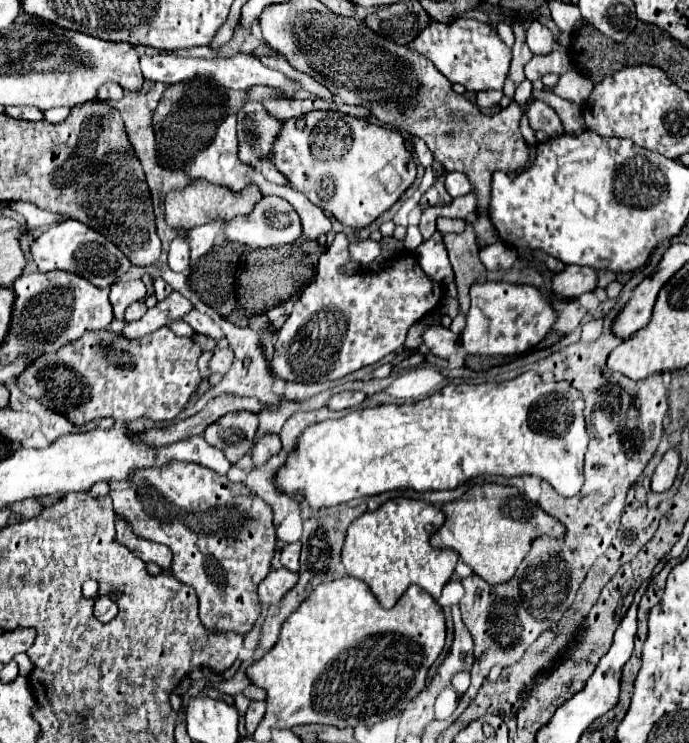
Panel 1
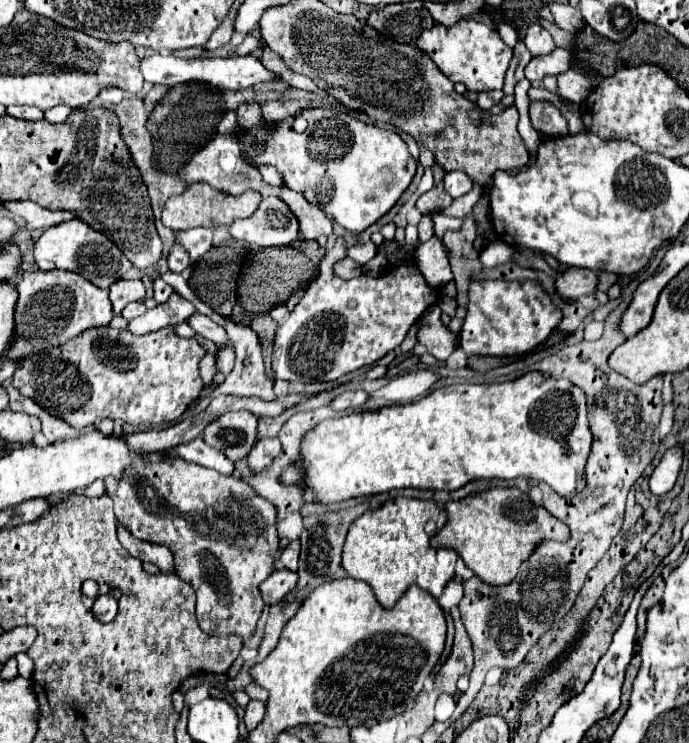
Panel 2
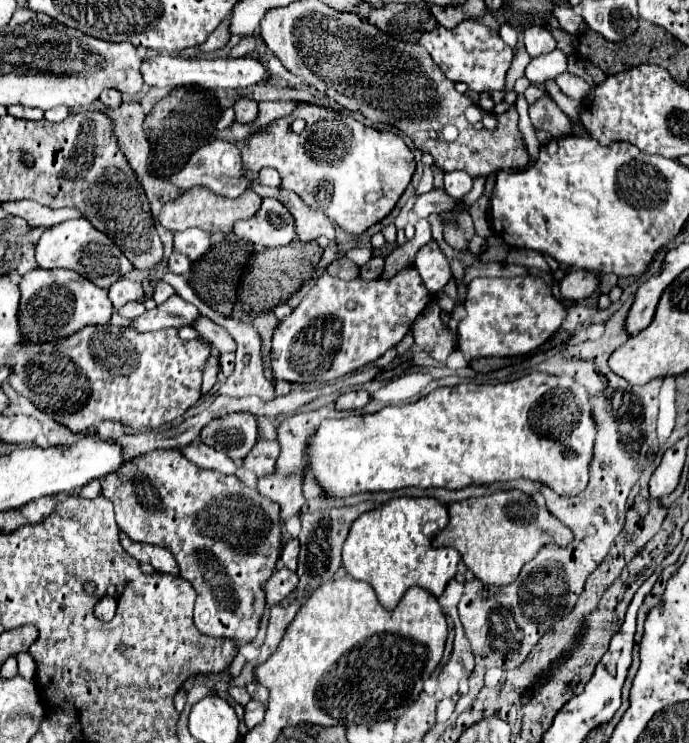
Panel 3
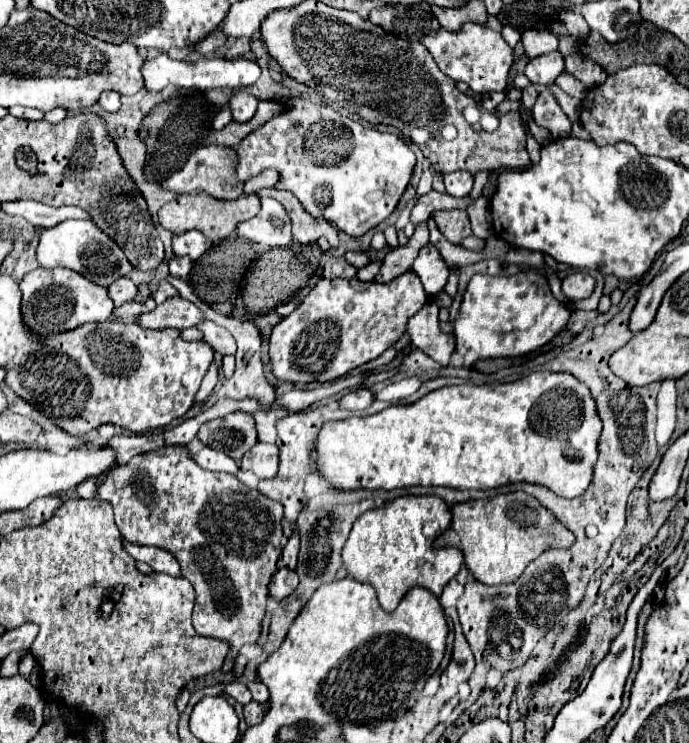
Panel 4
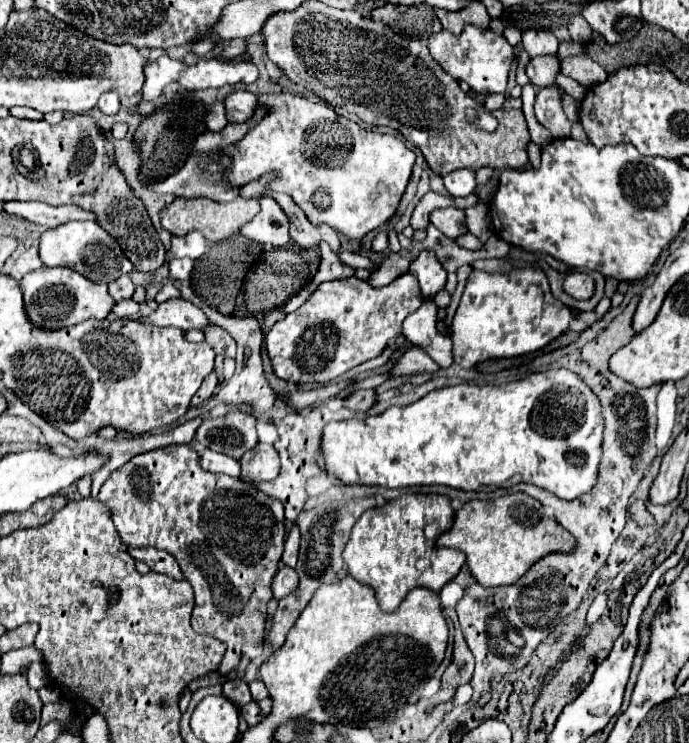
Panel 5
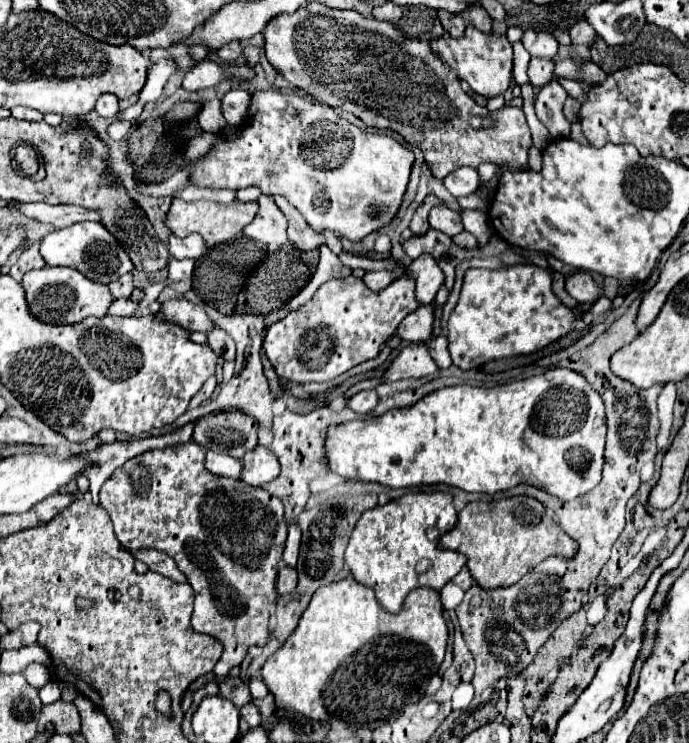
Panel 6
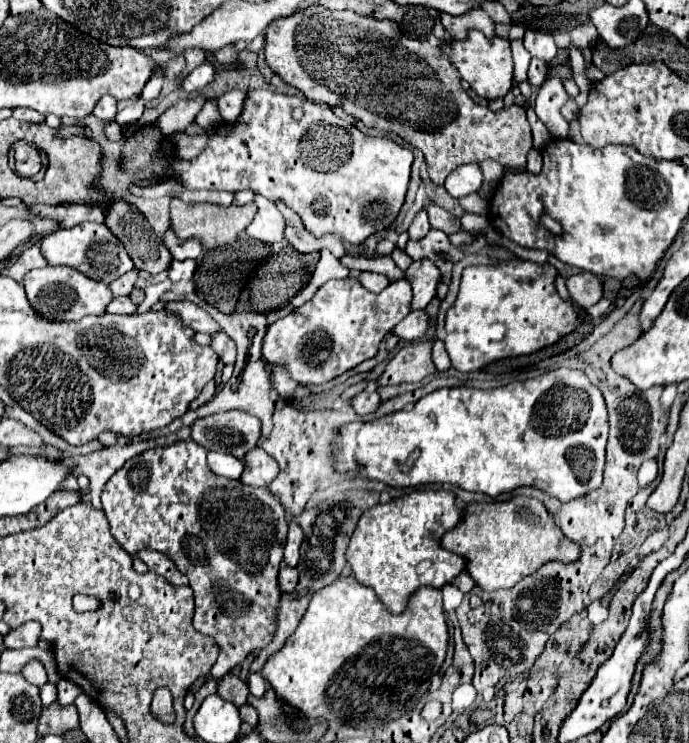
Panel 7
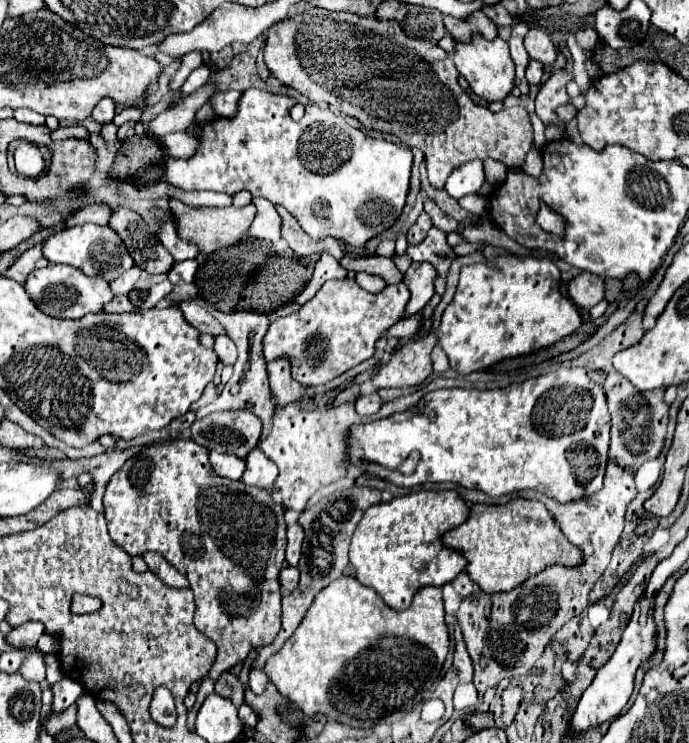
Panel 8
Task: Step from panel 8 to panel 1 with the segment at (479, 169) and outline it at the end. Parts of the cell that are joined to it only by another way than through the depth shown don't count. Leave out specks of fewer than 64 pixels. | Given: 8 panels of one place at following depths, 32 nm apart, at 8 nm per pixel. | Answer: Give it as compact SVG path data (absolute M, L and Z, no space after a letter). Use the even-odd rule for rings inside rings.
M448 172L446 174L446 190L452 198L458 198L458 196L464 196L472 190L472 184L468 180L466 174L462 172Z

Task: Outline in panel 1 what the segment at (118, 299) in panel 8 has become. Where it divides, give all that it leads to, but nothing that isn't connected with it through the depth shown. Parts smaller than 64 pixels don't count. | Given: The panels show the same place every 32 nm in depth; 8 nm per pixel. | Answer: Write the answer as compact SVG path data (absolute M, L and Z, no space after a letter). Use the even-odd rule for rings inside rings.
M134 302L134 304L130 304L128 308L126 308L126 312L124 312L124 320L126 322L132 322L132 320L138 320L138 318L142 318L144 316L144 312L146 312L148 308L146 308L146 304L144 302Z

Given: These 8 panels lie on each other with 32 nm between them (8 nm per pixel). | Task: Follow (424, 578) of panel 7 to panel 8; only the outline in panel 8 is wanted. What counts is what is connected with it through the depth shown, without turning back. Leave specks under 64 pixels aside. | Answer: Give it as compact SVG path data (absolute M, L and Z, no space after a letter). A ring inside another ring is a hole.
M422 490L370 506L350 544L350 562L358 570L356 578L374 588L390 608L404 610L422 586L444 586L466 568L464 554L444 546L442 536L460 526L462 520L466 522L468 514L470 508L456 490Z

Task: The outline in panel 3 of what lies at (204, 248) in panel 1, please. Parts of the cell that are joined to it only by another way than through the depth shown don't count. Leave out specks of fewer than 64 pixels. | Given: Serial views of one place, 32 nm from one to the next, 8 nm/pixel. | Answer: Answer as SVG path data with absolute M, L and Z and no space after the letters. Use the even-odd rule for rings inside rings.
M198 228L174 234L174 250L186 254L190 260L198 260L202 254L208 252L208 248L210 248L210 236L206 236L206 232Z

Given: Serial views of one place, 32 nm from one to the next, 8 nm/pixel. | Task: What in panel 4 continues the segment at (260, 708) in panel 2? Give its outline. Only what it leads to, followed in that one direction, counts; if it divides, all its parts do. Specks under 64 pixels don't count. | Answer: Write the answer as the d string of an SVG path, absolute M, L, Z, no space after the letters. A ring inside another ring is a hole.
M252 700L252 702L248 702L248 704L244 706L244 720L246 720L248 726L260 724L262 718L264 718L264 710L262 710L262 706L260 706L258 702Z

